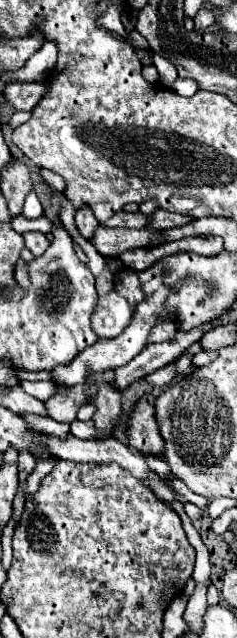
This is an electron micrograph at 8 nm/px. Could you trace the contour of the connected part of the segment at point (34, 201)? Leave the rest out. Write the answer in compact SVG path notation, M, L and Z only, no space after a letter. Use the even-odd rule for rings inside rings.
M31 190L31 194L25 198L25 206L23 206L23 216L27 218L39 218L43 216L43 206L37 198L37 194Z

